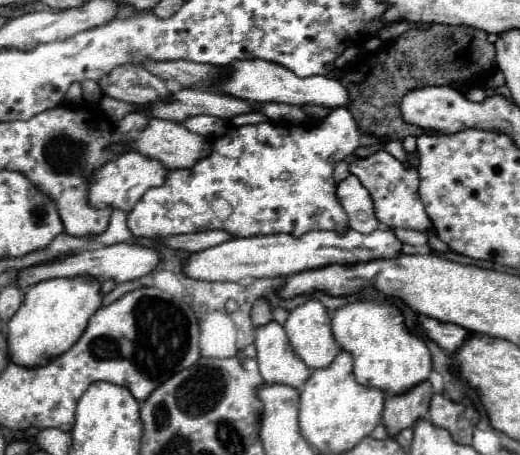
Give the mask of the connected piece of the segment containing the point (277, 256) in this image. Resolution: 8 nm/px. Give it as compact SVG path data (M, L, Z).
M390 227L376 229L374 233L354 233L348 229L346 233L338 231L308 231L300 237L278 233L264 237L236 237L218 247L210 247L206 251L190 253L184 259L182 271L192 279L202 281L240 281L246 277L288 277L294 273L320 269L326 265L356 265L374 259L396 259L402 253L402 241L394 235Z

